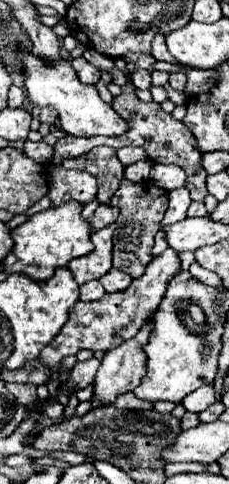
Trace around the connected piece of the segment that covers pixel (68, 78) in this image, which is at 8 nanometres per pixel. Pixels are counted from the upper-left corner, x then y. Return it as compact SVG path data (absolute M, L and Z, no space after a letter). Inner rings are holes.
M27 51L21 53L25 57L23 75L25 75L29 99L33 101L33 105L49 105L57 109L59 125L63 127L65 133L75 137L87 137L87 125L101 125L101 135L121 135L129 129L129 125L113 111L113 107L99 97L95 85L83 85L77 79L77 73L73 73L73 67L67 61L59 61L57 65L51 65ZM85 87L89 87L89 93L79 97L81 91L85 91Z

